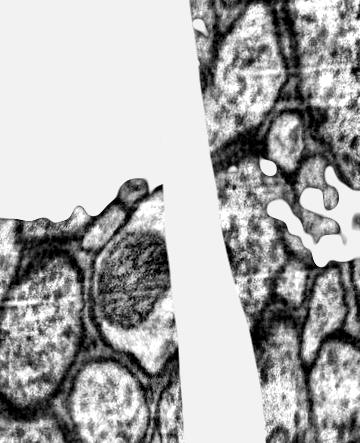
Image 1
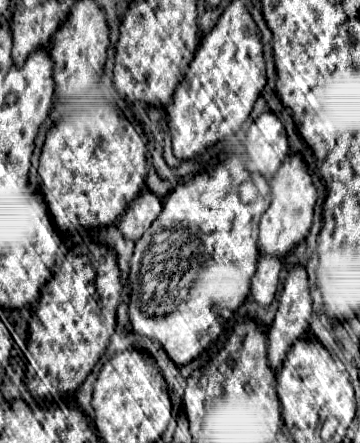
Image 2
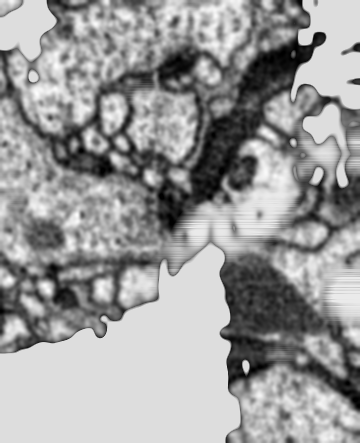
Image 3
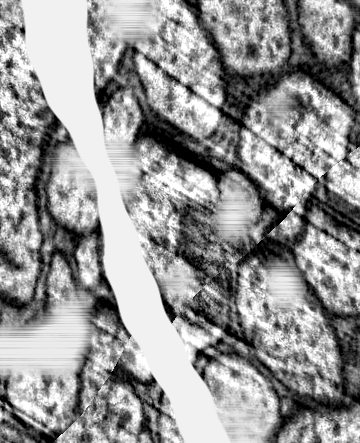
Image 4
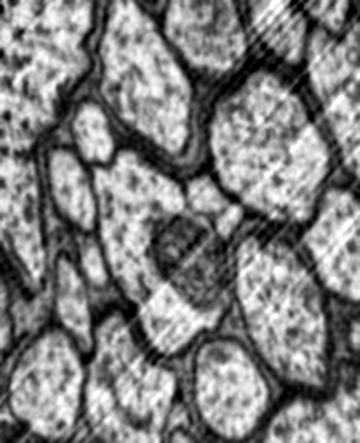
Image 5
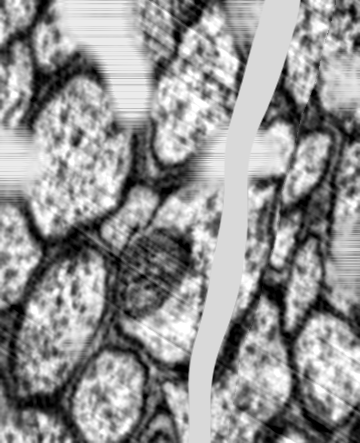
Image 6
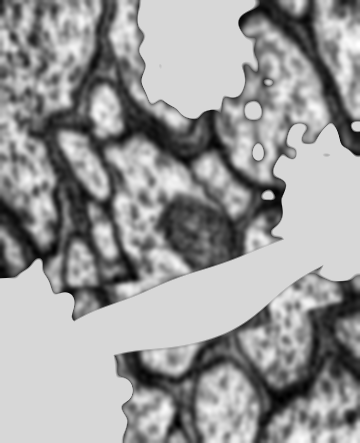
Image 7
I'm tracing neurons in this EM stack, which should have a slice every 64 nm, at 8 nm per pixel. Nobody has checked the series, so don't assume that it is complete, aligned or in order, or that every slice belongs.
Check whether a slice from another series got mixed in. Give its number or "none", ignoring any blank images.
3

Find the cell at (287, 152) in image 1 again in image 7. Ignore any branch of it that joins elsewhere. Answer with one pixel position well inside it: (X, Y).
(106, 115)

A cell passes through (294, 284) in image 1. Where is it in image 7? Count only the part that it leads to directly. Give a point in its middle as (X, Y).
(103, 232)

